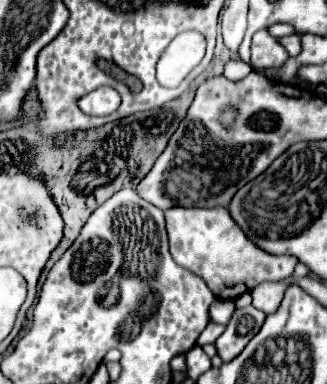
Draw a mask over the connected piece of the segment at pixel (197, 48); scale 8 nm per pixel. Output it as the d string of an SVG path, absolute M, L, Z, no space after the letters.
M188 30L178 34L158 60L158 82L168 88L178 86L186 78L186 74L200 64L200 60L204 58L204 50L206 40L200 32Z

